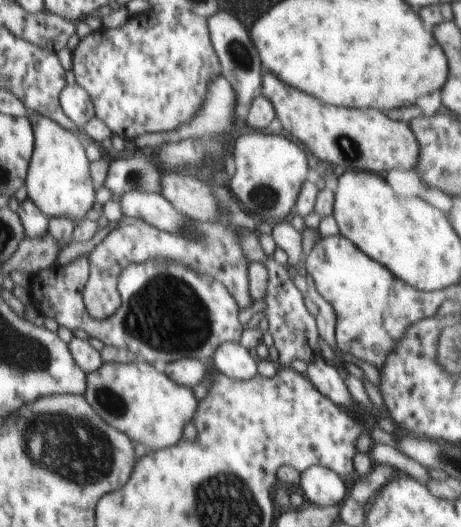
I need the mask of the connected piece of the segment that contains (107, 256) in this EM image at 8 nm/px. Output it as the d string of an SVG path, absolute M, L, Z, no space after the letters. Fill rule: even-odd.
M207 184L211 188L211 192L215 194L219 206L225 210L219 218L217 214L217 222L199 222L199 220L189 220L185 217L185 222L189 224L189 230L195 228L195 232L203 234L203 238L199 240L189 240L187 236L177 236L177 234L169 234L163 232L154 226L149 226L143 220L137 218L121 217L117 220L115 228L109 230L106 236L95 244L93 250L89 253L89 277L81 293L80 300L87 310L90 318L95 320L105 320L108 318L120 304L119 294L116 289L119 272L129 264L141 264L145 260L157 258L157 260L169 260L176 265L181 264L185 268L189 268L189 272L195 272L199 276L213 278L217 282L221 282L227 292L234 296L235 302L241 308L247 308L249 305L249 294L247 294L247 258L241 252L239 240L235 236L237 228L247 228L249 232L257 234L257 222L251 214L239 206L239 202L231 196L231 192L225 187L218 185L213 186Z

